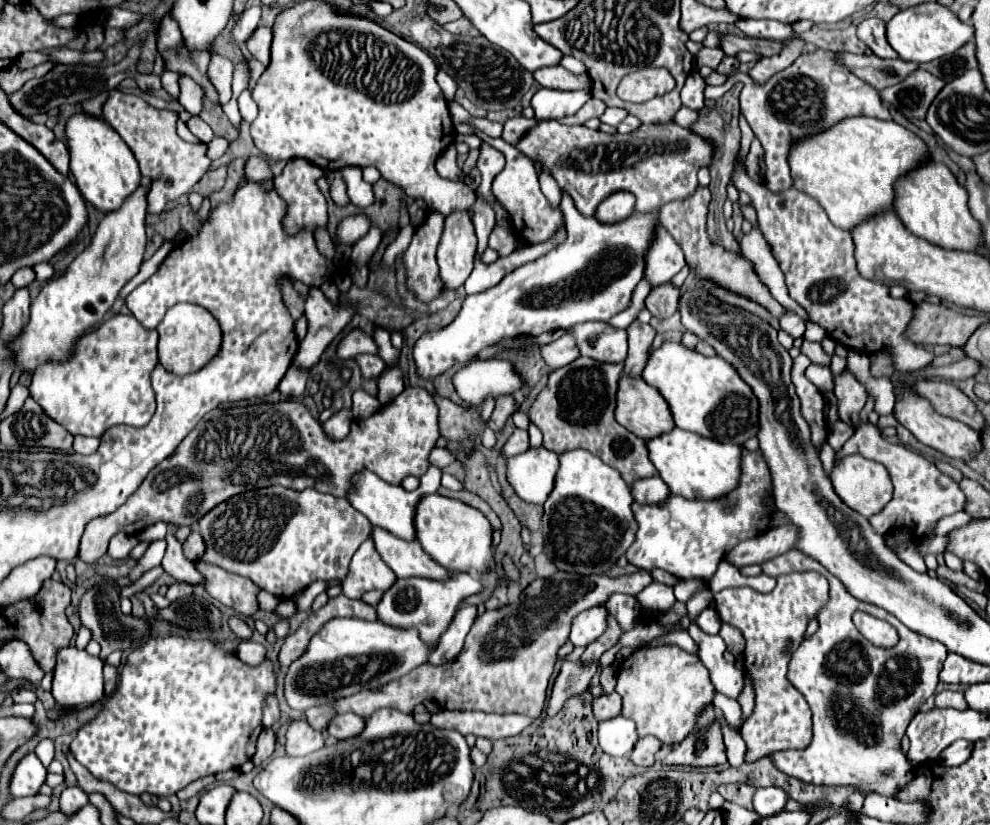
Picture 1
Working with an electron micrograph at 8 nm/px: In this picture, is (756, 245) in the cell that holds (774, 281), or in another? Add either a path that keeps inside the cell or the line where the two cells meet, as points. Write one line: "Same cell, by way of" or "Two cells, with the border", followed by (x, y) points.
Same cell, by way of (767, 263)

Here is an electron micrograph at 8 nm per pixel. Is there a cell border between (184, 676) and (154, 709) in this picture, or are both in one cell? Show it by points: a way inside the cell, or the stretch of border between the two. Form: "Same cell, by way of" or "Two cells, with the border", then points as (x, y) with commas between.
Same cell, by way of (160, 704)

